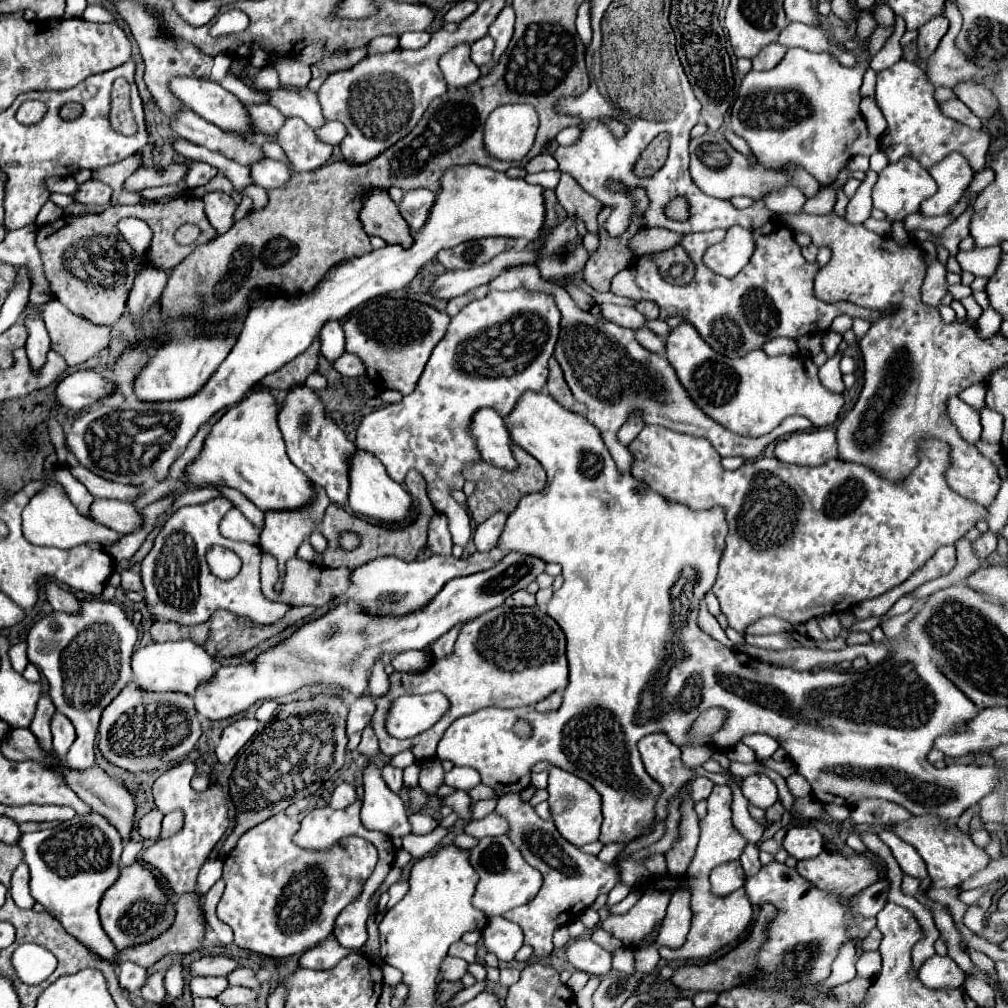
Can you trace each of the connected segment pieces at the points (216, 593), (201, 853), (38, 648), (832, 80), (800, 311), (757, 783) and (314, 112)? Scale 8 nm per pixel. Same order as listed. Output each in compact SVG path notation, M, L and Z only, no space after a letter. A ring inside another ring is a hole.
M226 497L212 499L202 505L180 507L164 523L154 539L150 553L142 559L142 583L146 589L148 611L160 621L174 621L178 625L198 625L210 619L218 609L226 609L236 615L250 617L256 623L276 623L286 615L290 605L270 601L260 589L260 561L262 549L250 543L238 543L220 535L218 525L226 511L234 507ZM214 545L222 545L234 551L242 559L242 569L236 577L222 581L212 575L206 563L206 551Z
M182 763L182 765L166 771L166 773L162 773L156 779L156 783L152 785L152 795L154 795L154 803L156 803L158 811L162 811L164 815L168 815L168 813L172 813L176 809L184 811L184 827L176 835L156 841L148 849L144 849L142 855L140 855L146 865L160 871L166 885L170 887L170 891L176 897L180 897L186 891L196 889L196 879L198 879L200 867L204 865L204 861L208 859L208 855L212 853L216 843L230 829L228 805L226 799L223 799L222 788L218 784L214 784L204 793L196 793L190 787L190 779L192 779L194 773L196 773L194 763Z
M82 597L78 613L48 613L32 625L26 641L28 659L40 667L42 675L48 679L48 691L56 711L66 715L76 729L76 741L64 763L74 767L74 771L94 767L94 739L100 715L132 679L130 657L138 641L136 625L126 617L118 603L98 597Z
M788 49L778 67L770 71L748 71L738 89L738 97L732 105L732 131L742 137L754 151L760 163L770 169L778 169L792 161L802 165L820 185L830 185L842 167L856 155L870 157L880 149L878 139L868 133L866 121L858 109L862 75L868 63L858 63L856 67L844 67L830 53L812 53L806 49Z
M774 225L770 233L764 229L754 229L754 253L746 269L742 269L736 277L726 279L722 275L714 275L704 263L702 255L710 245L716 245L724 239L724 229L704 231L704 233L690 233L682 239L682 247L686 247L688 255L696 263L696 275L690 285L678 287L673 283L666 283L658 267L652 263L650 255L642 255L632 269L620 271L612 279L611 303L616 305L602 305L602 317L610 323L620 327L638 331L646 327L646 319L634 309L638 301L656 301L659 307L659 318L681 316L690 321L698 333L704 337L706 343L712 345L714 351L728 355L728 357L744 357L752 349L760 349L766 341L776 337L790 337L798 339L806 333L818 333L830 329L830 323L836 315L850 315L874 321L874 313L862 309L849 301L824 303L816 295L812 295L812 279L818 271L816 263L808 263L802 253L800 245L794 241L794 233L782 225Z
M750 775L742 779L740 787L750 805L756 805L760 809L768 809L778 801L778 789L768 775Z
M244 69L242 75L240 75L240 81L244 85L248 85L250 89L254 91L260 91L260 93L266 93L268 95L268 103L278 107L282 111L282 115L286 117L300 117L304 119L312 129L324 125L324 115L320 111L320 103L318 103L318 95L310 89L284 89L284 87L278 87L274 91L262 91L258 87L254 87L254 77L248 75L248 71Z

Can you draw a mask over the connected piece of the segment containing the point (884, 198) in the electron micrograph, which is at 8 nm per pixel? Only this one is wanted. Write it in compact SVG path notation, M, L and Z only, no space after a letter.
M908 155L906 159L900 159L898 163L886 165L878 173L878 181L872 189L872 201L874 201L874 207L884 211L890 221L902 221L906 215L916 213L920 209L922 201L926 201L930 195L934 195L934 191L936 191L936 183L930 177L930 173L916 159L910 159L910 155Z

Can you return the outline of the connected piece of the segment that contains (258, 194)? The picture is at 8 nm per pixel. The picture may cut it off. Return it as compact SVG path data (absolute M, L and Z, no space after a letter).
M250 185L250 187L242 189L242 195L250 197L250 199L254 201L254 205L258 205L258 207L264 207L264 203L266 203L266 199L268 199L266 189L262 189L262 187L258 187L258 185Z

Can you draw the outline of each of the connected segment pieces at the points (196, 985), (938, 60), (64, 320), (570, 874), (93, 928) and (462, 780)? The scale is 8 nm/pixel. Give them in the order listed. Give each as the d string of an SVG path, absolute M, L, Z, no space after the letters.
M192 977L188 983L192 997L218 997L226 987L226 977Z
M946 1L946 7L950 7L950 13L946 13L946 17L950 17L950 27L948 27L946 35L942 37L942 43L938 45L930 63L928 63L930 69L926 71L926 75L934 83L934 87L942 87L942 85L954 87L962 79L980 79L984 73L982 67L968 61L958 51L958 45L954 39L960 31L962 17L956 11L956 5L952 1Z
M58 299L44 307L44 323L52 341L52 349L64 355L68 365L78 365L98 351L102 351L110 341L110 327L98 327L86 323L80 315L70 313L70 309Z
M506 795L498 799L496 813L508 819L510 833L508 837L512 843L522 851L522 857L536 867L542 877L544 885L540 893L526 905L506 911L504 919L514 921L524 931L524 945L534 949L536 957L548 957L552 953L552 935L556 929L572 923L578 919L602 893L610 893L610 889L618 883L618 873L614 865L602 863L596 855L588 855L582 849L568 843L552 821L544 821L536 815L536 811L520 801L520 795Z
M88 813L76 815L70 821L60 823L54 829L44 829L36 833L26 833L20 837L18 845L24 851L24 861L30 867L30 891L32 897L54 915L62 927L82 941L90 951L112 961L116 957L116 947L104 933L98 919L98 903L104 891L120 875L120 855L122 837L102 815Z
M452 767L452 771L444 775L444 785L450 785L452 789L458 791L470 791L478 783L480 783L480 775L476 769L470 767Z

